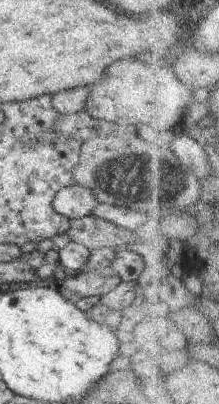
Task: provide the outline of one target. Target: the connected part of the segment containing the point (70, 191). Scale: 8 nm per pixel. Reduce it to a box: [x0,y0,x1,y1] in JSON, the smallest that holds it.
[53,184,98,219]

